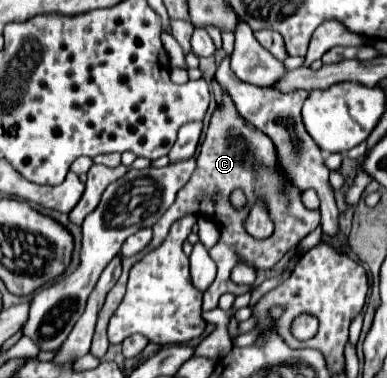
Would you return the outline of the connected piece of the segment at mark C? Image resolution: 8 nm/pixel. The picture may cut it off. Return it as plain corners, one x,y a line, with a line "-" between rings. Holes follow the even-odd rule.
223,94
223,100
225,100
225,110
215,110
211,118
211,124
205,134
205,142
197,156
195,172
191,174
189,182
179,190
175,204
155,224
153,240
145,248
145,252
157,248
163,236
167,236
171,224
185,214
203,214
217,224
217,228
221,230
221,240
217,246
209,250
209,256
217,264
217,276
213,284
205,290
203,310
217,308
217,300
225,292
231,292
235,296
241,294
239,286
233,284
229,278
229,272
233,270
235,264
247,260
253,262
257,270
273,268
283,258
283,254
295,244
299,244
299,240
303,240
307,234
311,234
321,220
319,210
303,208
301,192
297,188
291,188
291,184
287,184
285,176
279,172
277,156
275,150
271,148
273,144
269,136
263,136
263,132
251,128
251,124
239,120
239,116
235,116
235,106
231,104
231,98
227,94
-
235,188
241,188
249,200
249,204
243,210
235,210
229,204
229,194
-
255,196
263,196
263,200
267,200
267,206
271,208
271,220
275,224
273,236
265,240
255,240
253,236
247,236
243,228
243,220
247,218
249,206
255,202

